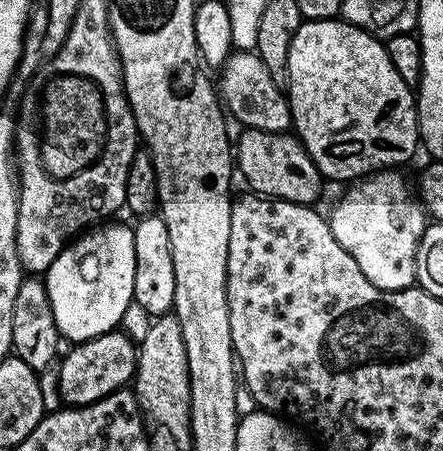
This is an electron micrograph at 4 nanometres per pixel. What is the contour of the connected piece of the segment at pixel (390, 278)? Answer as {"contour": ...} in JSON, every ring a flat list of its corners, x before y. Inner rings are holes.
{"contour":[[393,168,376,171,360,180,354,181,353,186,345,194,345,199,334,208,333,214,328,215,329,227,351,252,351,260,359,264,359,272,371,280,381,290,408,290,417,281,417,249,427,225,427,211,415,197,415,190,409,187,407,179]]}

